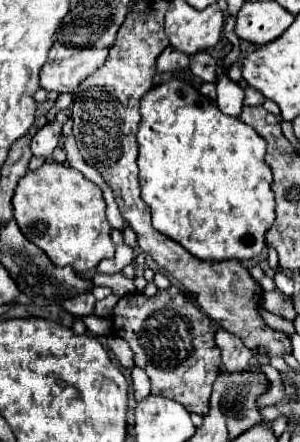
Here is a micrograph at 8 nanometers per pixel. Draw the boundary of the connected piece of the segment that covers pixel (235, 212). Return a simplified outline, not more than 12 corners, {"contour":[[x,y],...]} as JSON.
{"contour":[[180,80],[140,102],[142,200],[200,260],[274,224],[266,140]]}

